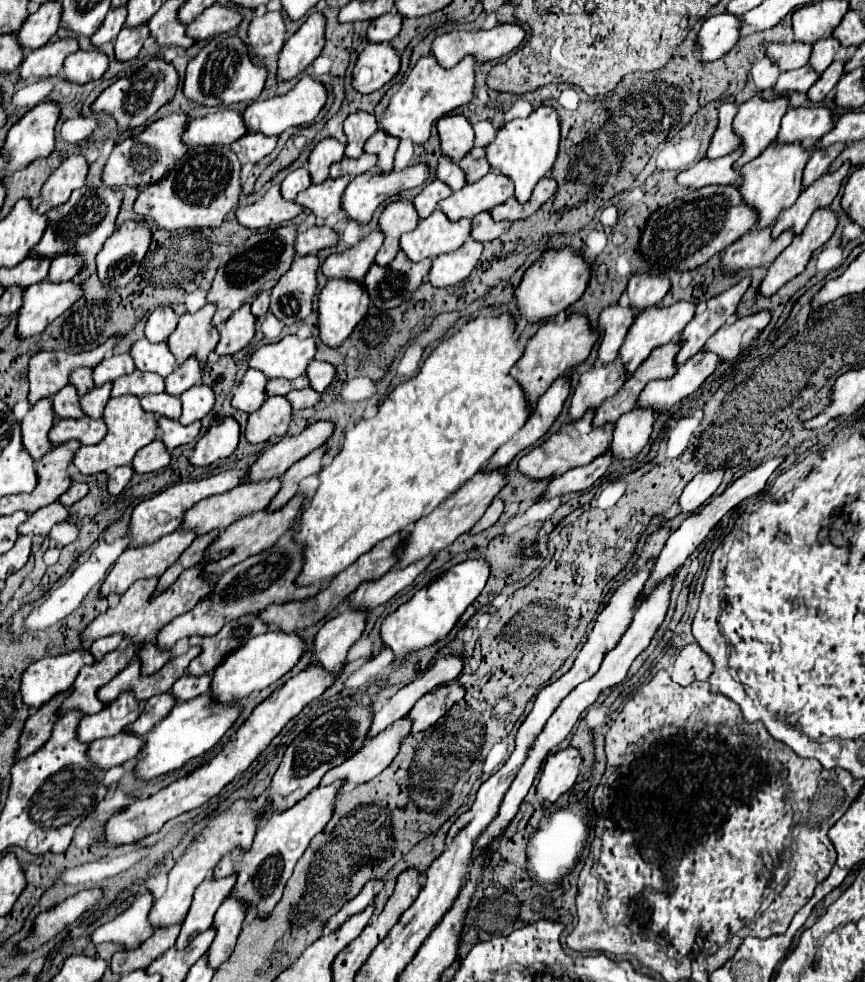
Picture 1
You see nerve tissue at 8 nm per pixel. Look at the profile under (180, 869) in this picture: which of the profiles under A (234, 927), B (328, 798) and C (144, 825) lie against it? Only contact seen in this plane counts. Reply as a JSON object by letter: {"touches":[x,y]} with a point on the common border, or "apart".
{"A":"apart","B":{"touches":[239,846]},"C":"apart"}

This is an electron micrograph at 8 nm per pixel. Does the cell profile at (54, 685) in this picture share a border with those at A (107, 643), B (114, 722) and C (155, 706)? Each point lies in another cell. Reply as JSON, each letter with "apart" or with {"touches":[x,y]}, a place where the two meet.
{"A":{"touches":[92,655]},"B":"apart","C":"apart"}

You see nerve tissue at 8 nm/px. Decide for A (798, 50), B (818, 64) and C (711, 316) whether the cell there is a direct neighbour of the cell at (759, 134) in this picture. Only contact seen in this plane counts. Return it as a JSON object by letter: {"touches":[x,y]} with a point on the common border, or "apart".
{"A":"apart","B":"apart","C":"apart"}

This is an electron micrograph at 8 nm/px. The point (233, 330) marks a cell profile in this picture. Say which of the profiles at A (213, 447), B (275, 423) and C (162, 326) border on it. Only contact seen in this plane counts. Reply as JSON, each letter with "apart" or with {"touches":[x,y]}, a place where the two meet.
{"A":"apart","B":"apart","C":"apart"}

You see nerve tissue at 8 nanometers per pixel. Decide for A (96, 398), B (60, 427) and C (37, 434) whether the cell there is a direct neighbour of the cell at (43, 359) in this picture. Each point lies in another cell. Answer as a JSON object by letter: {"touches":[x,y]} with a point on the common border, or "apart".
{"A":"apart","B":"apart","C":{"touches":[39,400]}}

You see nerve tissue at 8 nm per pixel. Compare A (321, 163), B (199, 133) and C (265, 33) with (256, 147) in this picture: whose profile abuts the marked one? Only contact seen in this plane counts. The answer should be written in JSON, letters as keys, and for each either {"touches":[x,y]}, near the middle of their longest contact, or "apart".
{"A":"apart","B":{"touches":[239,138]},"C":"apart"}

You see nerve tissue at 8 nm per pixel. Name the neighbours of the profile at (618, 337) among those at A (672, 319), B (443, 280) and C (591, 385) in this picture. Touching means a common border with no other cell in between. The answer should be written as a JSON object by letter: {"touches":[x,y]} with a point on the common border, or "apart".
{"A":{"touches":[626,335]},"B":"apart","C":{"touches":[606,363]}}

